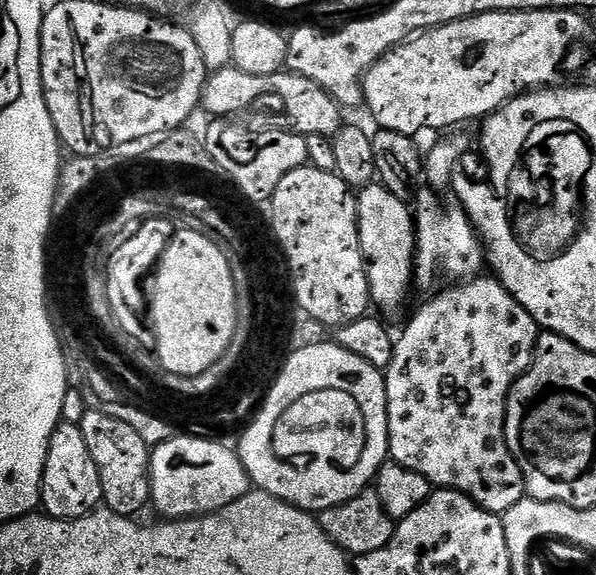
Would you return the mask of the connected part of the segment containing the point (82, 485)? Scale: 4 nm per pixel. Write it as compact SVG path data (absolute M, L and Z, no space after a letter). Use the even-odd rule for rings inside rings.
M59 422L48 444L42 477L41 509L48 518L71 522L83 518L102 505L100 472L96 472L96 460L92 460L92 452L88 452L88 444L84 444L82 427L73 426L71 422Z

